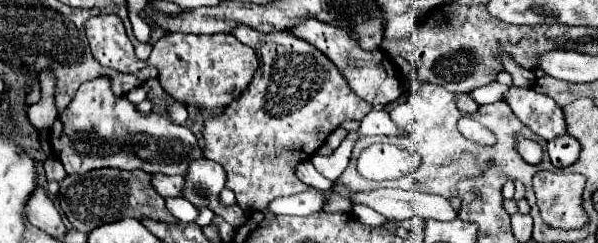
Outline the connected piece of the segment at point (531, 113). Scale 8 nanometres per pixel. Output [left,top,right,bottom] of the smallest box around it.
[505,86,567,140]

